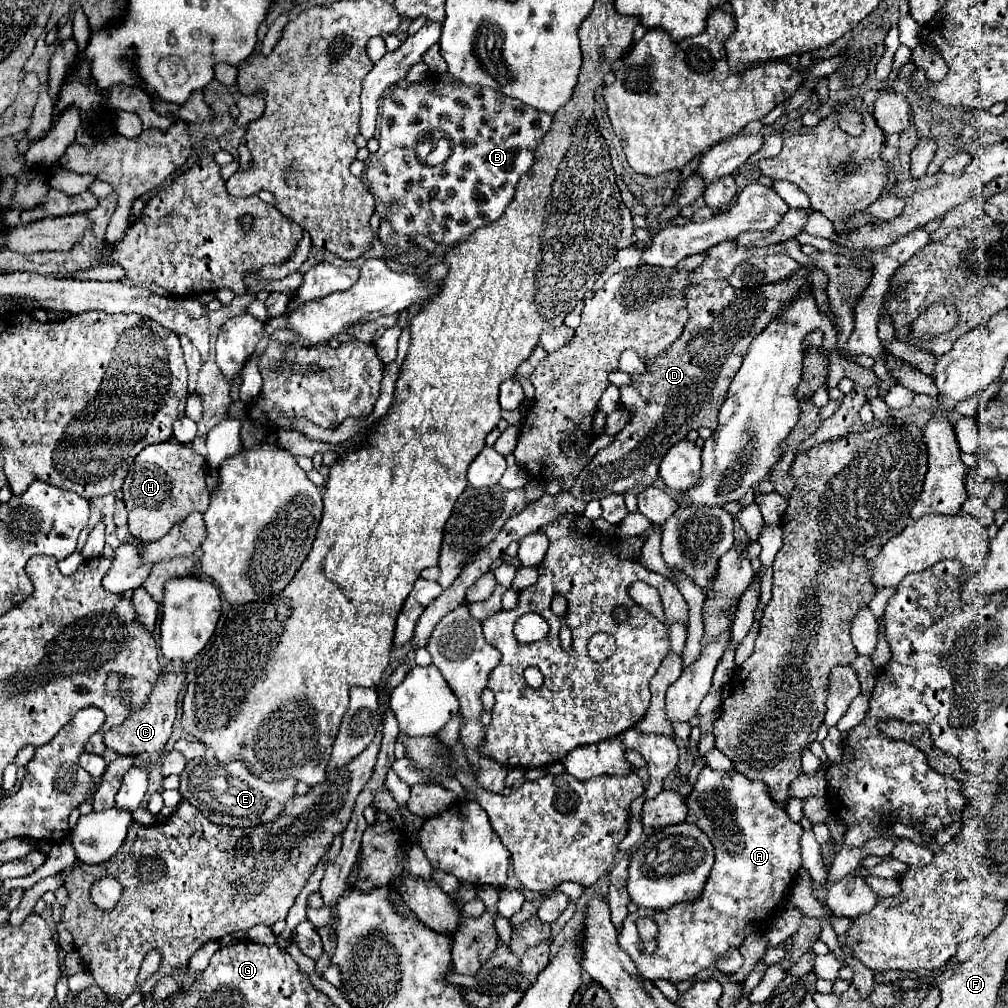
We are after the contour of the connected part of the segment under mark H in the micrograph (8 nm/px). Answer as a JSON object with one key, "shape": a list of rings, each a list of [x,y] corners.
{"shape":[[[168,440],[144,448],[128,470],[122,486],[124,504],[128,510],[130,534],[152,542],[162,538],[172,526],[182,522],[192,512],[204,512],[210,502],[206,490],[206,460],[188,444]]]}

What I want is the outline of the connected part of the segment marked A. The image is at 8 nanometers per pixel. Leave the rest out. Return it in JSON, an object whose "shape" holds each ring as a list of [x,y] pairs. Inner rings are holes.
{"shape":[[[704,768],[698,774],[694,790],[686,798],[686,822],[696,824],[710,838],[716,850],[716,862],[706,880],[704,892],[692,902],[680,902],[668,910],[640,908],[628,914],[618,936],[622,950],[634,960],[642,978],[680,982],[690,980],[702,970],[716,970],[722,954],[740,948],[744,938],[764,932],[772,916],[784,906],[784,898],[802,866],[800,836],[802,826],[790,822],[768,794],[762,782],[752,782],[740,772],[720,772]],[[650,916],[658,924],[656,952],[640,952],[636,918]]]}

